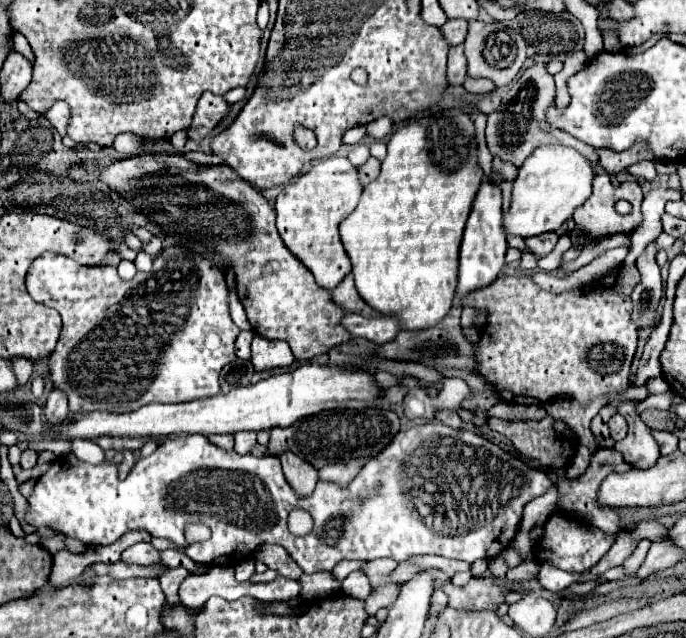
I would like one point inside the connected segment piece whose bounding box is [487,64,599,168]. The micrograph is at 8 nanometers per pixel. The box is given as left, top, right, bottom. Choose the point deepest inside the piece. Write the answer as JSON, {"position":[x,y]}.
{"position":[523,106]}

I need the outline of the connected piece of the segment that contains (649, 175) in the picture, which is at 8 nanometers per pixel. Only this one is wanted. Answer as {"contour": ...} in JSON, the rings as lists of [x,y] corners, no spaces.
{"contour":[[[649,160],[637,162],[637,164],[629,166],[627,172],[633,174],[633,176],[639,176],[639,178],[645,178],[645,180],[649,180],[649,182],[657,176],[657,172],[655,172],[655,162],[649,162]]]}

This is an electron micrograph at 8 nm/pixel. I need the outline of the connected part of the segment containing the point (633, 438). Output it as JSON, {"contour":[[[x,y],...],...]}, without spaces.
{"contour":[[[623,402],[619,404],[619,412],[629,422],[629,432],[625,440],[617,442],[617,452],[623,454],[623,460],[629,462],[633,468],[651,468],[659,454],[659,446],[651,436],[651,430],[641,422],[639,414],[635,412],[639,402]]]}

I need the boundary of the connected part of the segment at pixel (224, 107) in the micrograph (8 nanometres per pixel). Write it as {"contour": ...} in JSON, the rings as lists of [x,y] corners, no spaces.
{"contour":[[[211,92],[203,94],[197,102],[193,122],[187,128],[187,136],[195,142],[201,142],[219,124],[219,120],[225,118],[227,110],[229,110],[229,104],[221,96],[215,96]]]}

